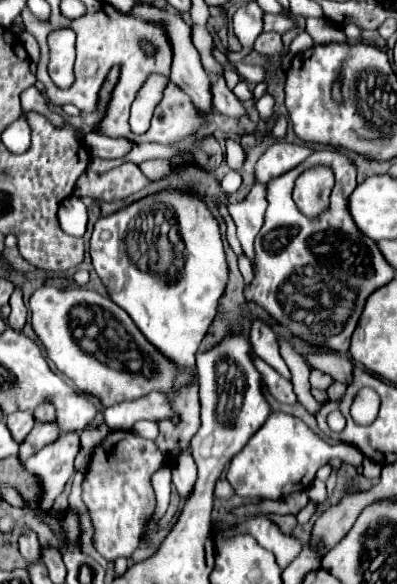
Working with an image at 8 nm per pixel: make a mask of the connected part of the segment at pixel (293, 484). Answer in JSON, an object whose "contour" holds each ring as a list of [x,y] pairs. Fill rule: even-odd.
{"contour":[[[274,412],[268,416],[264,426],[248,440],[248,444],[232,458],[228,468],[228,482],[232,484],[236,496],[242,498],[268,498],[278,500],[294,490],[310,488],[318,468],[328,464],[332,458],[340,458],[352,466],[362,464],[362,452],[350,444],[328,444],[316,436],[300,418],[288,416],[284,412]]]}

